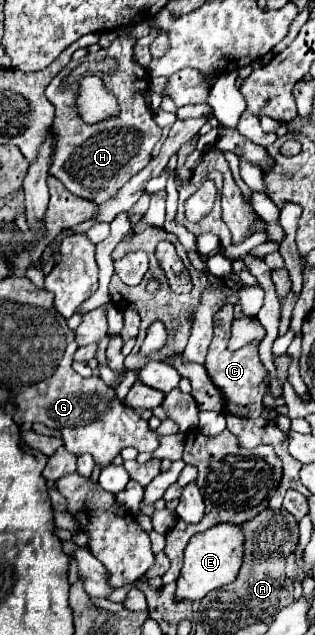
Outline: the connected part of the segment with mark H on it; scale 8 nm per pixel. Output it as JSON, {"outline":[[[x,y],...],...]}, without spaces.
{"outline":[[[119,36],[113,42],[113,58],[119,60],[117,70],[111,74],[100,71],[91,73],[102,78],[105,88],[119,100],[119,114],[117,116],[107,118],[105,122],[99,122],[99,124],[81,122],[81,118],[77,116],[77,110],[75,110],[75,92],[79,81],[73,83],[70,94],[59,92],[61,78],[65,78],[73,70],[73,66],[77,66],[75,62],[67,64],[49,82],[49,86],[45,90],[47,98],[51,102],[55,102],[55,110],[61,112],[61,118],[55,118],[55,124],[53,124],[53,134],[55,134],[53,138],[55,140],[51,142],[53,152],[51,152],[49,172],[55,178],[59,178],[75,196],[91,198],[93,202],[99,202],[99,204],[113,198],[117,194],[117,190],[131,176],[135,176],[139,170],[143,170],[149,164],[153,146],[161,138],[161,128],[153,120],[153,112],[145,102],[145,90],[149,88],[151,78],[143,66],[133,62],[133,58],[131,58],[133,44],[135,44],[133,38]]]}

